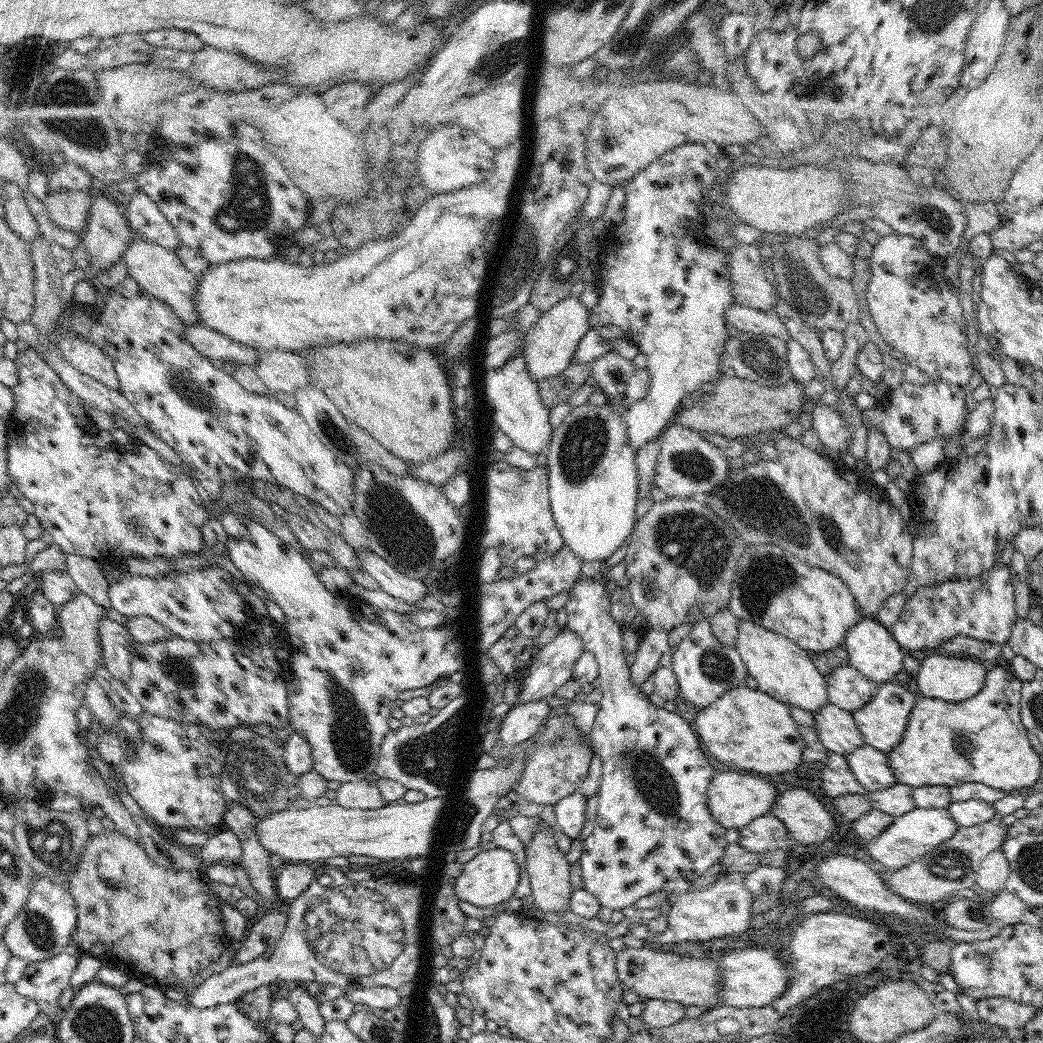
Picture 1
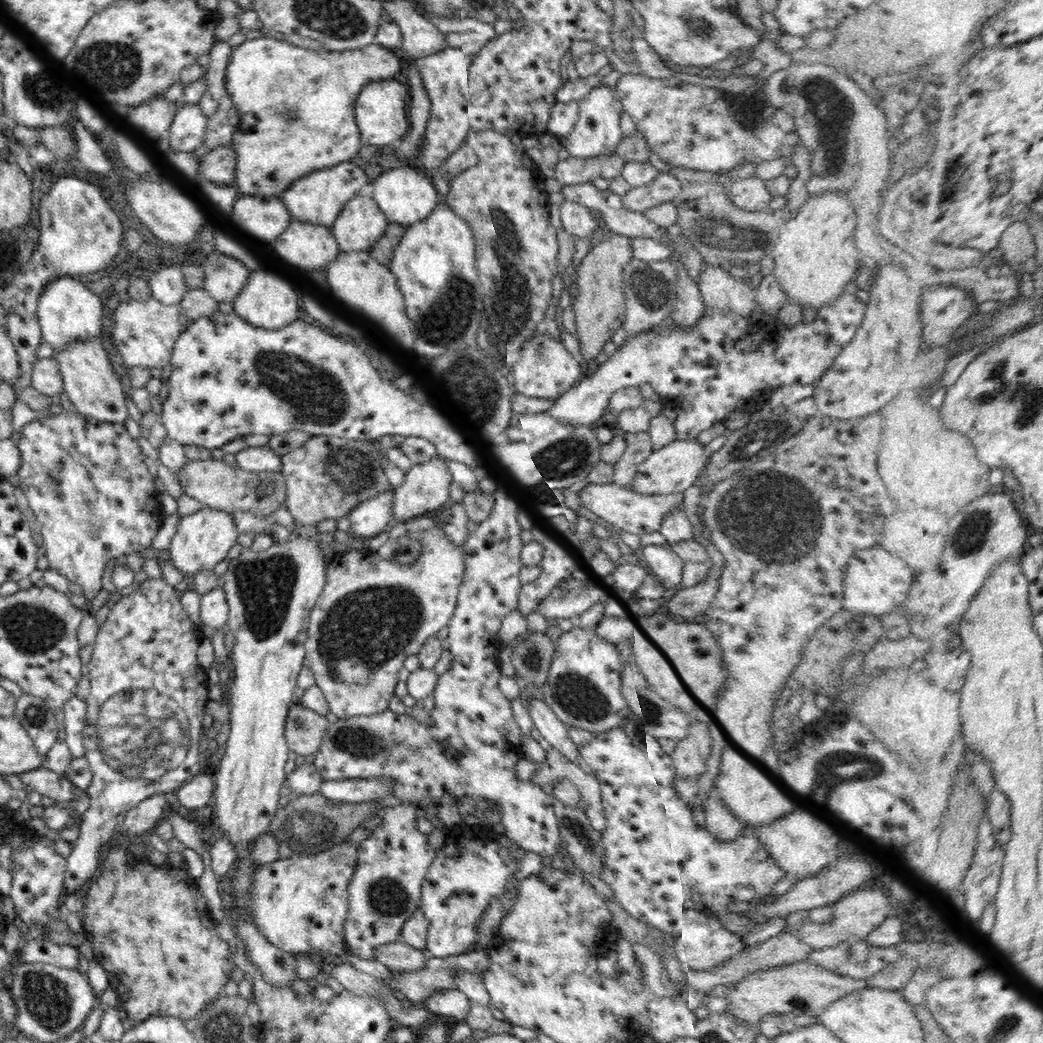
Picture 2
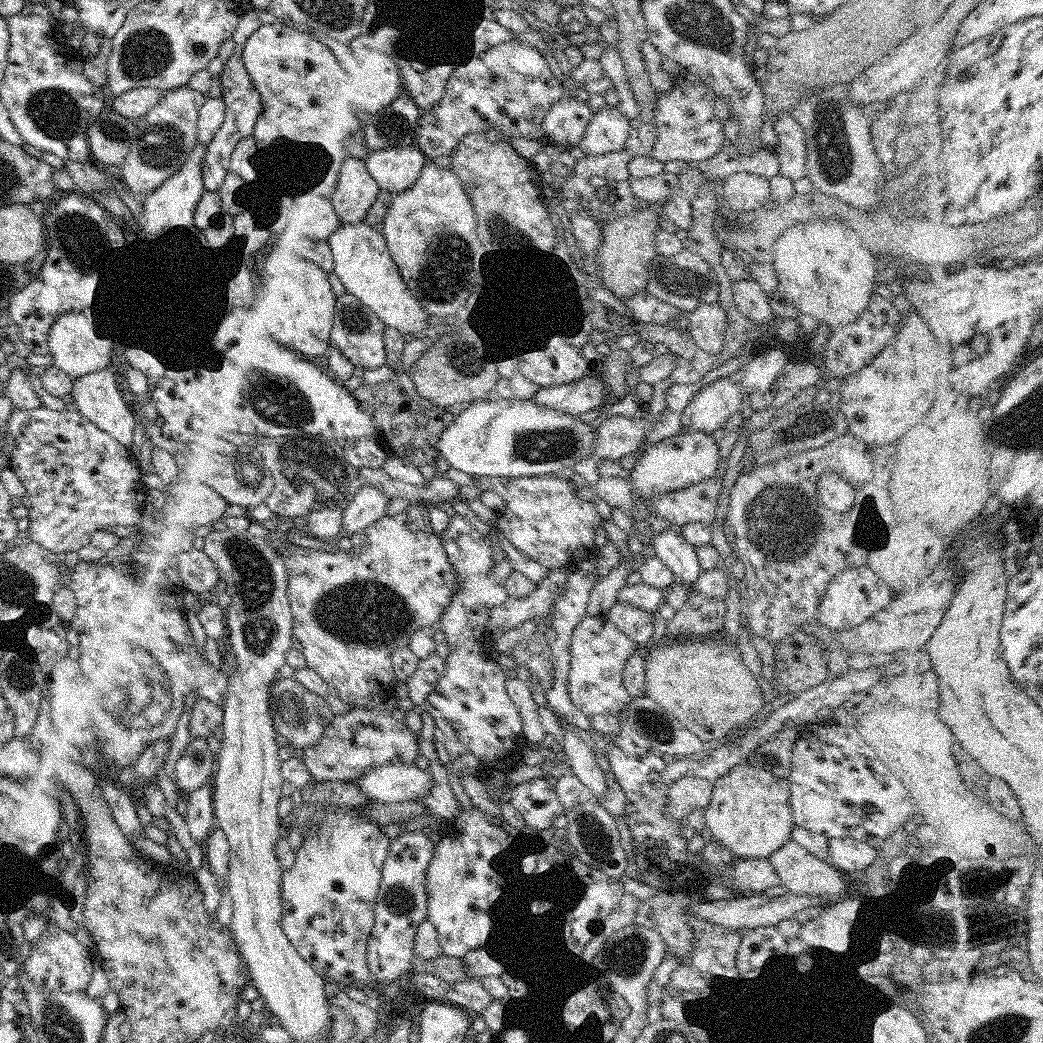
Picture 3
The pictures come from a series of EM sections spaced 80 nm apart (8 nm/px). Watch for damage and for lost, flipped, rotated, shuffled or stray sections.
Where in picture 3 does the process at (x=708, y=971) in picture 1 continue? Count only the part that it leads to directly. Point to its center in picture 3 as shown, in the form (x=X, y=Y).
(x=99, y=401)

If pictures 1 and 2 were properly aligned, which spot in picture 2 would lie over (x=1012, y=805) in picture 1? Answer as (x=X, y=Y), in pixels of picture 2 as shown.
(x=201, y=79)

